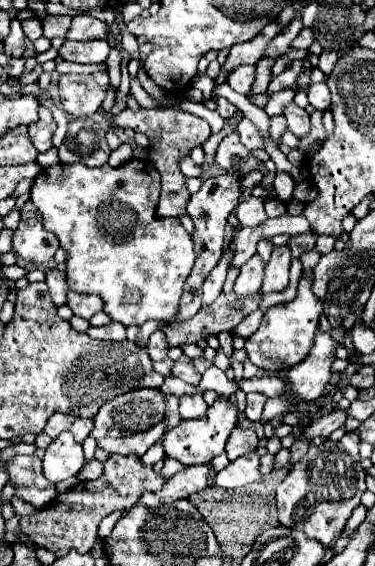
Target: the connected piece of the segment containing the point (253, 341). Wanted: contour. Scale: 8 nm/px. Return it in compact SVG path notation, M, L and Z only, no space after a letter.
M312 273L302 275L298 285L298 295L288 305L276 305L270 307L264 313L264 319L260 323L260 329L246 339L244 351L248 359L264 369L264 371L282 371L288 367L294 367L294 363L300 363L310 353L310 347L314 345L314 335L318 331L318 317L322 313L322 301L312 293Z

